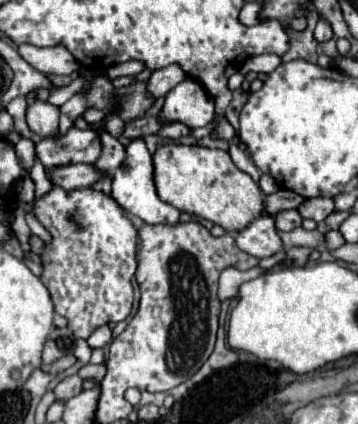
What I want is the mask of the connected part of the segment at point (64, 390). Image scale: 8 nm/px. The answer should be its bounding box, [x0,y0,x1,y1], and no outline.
[53,374,83,404]

